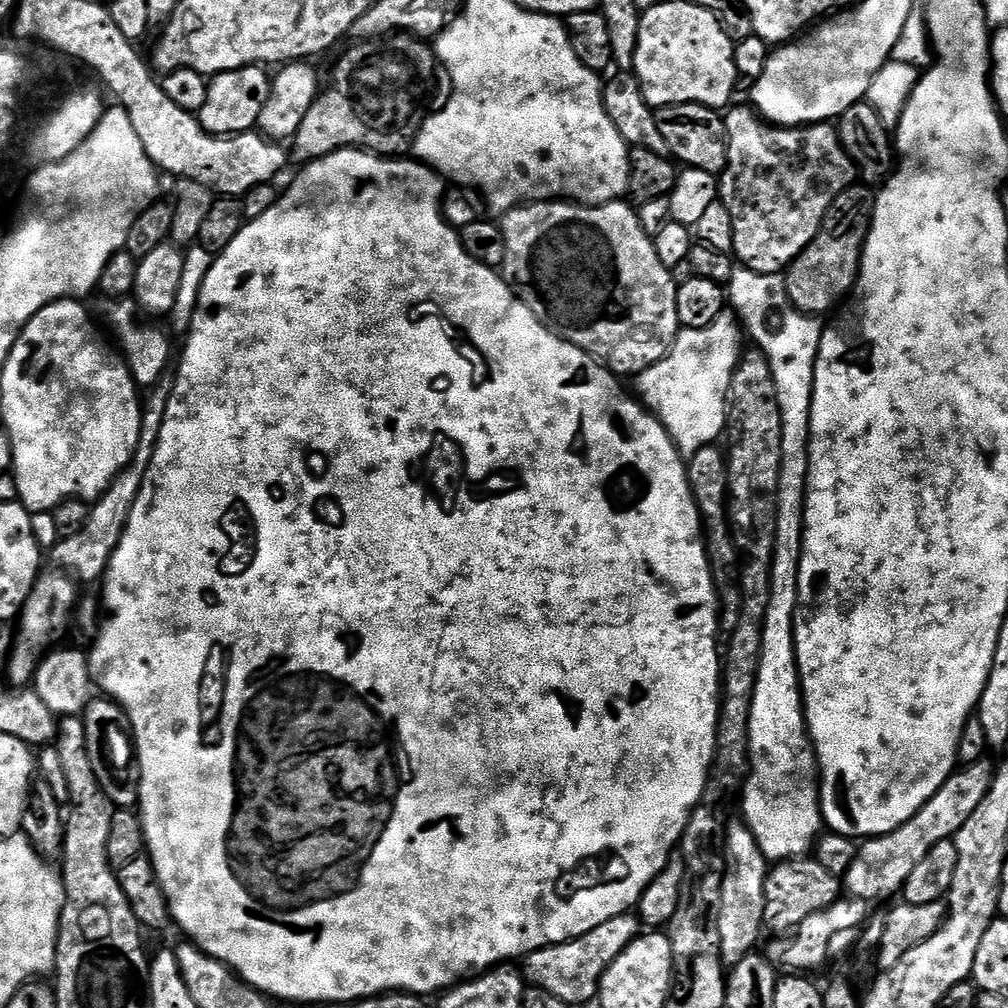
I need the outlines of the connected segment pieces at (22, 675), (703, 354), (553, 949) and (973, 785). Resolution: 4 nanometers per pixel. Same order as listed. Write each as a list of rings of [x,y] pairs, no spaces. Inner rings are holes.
[[[41,571],[36,579],[36,585],[32,588],[30,598],[26,598],[24,608],[20,611],[18,623],[14,628],[12,651],[9,652],[6,661],[6,667],[8,667],[6,679],[17,690],[27,689],[35,681],[41,660],[53,645],[60,642],[55,642],[55,640],[62,639],[64,631],[70,628],[78,607],[77,581],[66,572],[51,571]]]
[[[726,310],[710,326],[681,328],[671,352],[635,377],[640,403],[662,422],[681,456],[698,454],[725,435],[730,411],[728,391],[741,355],[740,324],[732,310]]]
[[[625,914],[618,918],[610,918],[610,922],[602,922],[602,926],[594,926],[590,934],[582,934],[573,940],[567,940],[554,946],[546,946],[542,950],[534,950],[523,957],[522,975],[531,987],[550,990],[550,994],[562,998],[570,1006],[588,1004],[597,999],[602,974],[641,935],[642,925],[635,915]]]
[[[985,758],[976,764],[957,767],[951,778],[940,787],[938,794],[934,794],[934,798],[930,798],[930,802],[926,802],[926,806],[922,806],[922,810],[918,810],[910,822],[885,836],[865,839],[857,847],[854,862],[842,878],[843,891],[847,895],[849,892],[856,900],[865,900],[871,906],[883,905],[883,900],[891,896],[899,897],[904,891],[906,878],[914,874],[918,862],[922,862],[922,858],[926,858],[926,854],[930,854],[938,842],[955,838],[958,830],[966,826],[966,818],[970,818],[970,814],[978,810],[982,798],[986,798],[994,775],[994,764],[990,760]]]

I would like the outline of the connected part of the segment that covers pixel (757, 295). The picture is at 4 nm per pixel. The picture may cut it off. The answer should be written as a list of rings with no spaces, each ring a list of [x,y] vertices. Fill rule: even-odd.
[[[743,266],[733,267],[726,285],[726,296],[736,303],[736,312],[748,332],[757,340],[759,351],[768,357],[774,374],[774,387],[778,394],[778,410],[782,414],[782,430],[786,434],[786,459],[780,464],[776,509],[778,530],[774,538],[774,562],[770,578],[770,598],[764,607],[764,633],[758,678],[754,686],[754,702],[750,710],[750,742],[748,759],[750,771],[742,793],[742,819],[754,834],[762,854],[770,862],[804,858],[815,849],[818,837],[825,827],[820,813],[820,766],[816,763],[816,750],[808,739],[808,723],[804,720],[804,698],[800,686],[800,671],[796,665],[794,618],[798,606],[798,570],[804,541],[804,495],[808,489],[808,427],[814,398],[814,366],[818,346],[822,342],[825,325],[815,316],[799,312],[788,297],[784,276],[779,272],[762,274]]]

